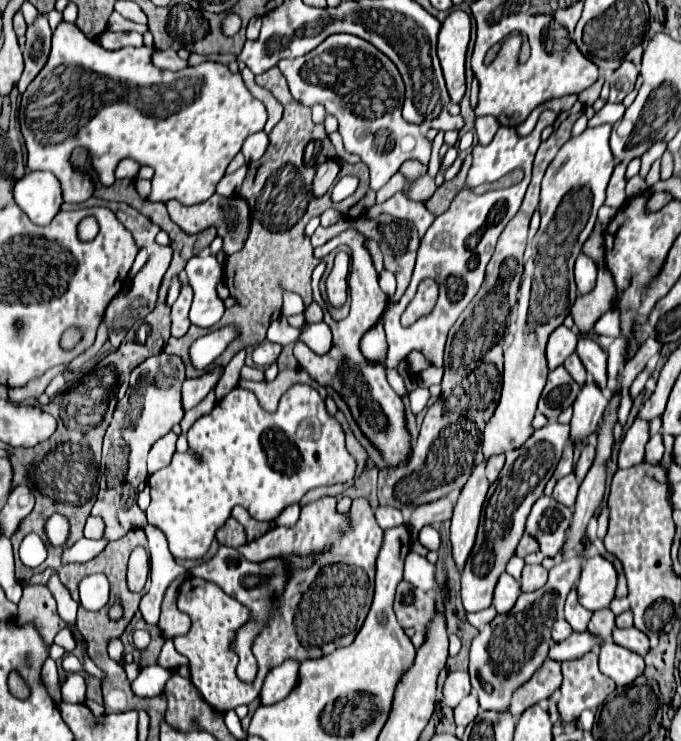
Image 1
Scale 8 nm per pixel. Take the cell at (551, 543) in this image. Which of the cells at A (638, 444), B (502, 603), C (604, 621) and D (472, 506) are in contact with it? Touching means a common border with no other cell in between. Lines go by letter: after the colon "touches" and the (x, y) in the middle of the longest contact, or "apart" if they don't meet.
A: apart
B: apart
C: apart
D: apart

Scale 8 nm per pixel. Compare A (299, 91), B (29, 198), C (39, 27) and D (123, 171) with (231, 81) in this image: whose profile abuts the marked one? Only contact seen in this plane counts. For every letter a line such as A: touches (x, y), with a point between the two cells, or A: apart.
A: apart
B: touches (56, 177)
C: touches (44, 64)
D: touches (123, 159)

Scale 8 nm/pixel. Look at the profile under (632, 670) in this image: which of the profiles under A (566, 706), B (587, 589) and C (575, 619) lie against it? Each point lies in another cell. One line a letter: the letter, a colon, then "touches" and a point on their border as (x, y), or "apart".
A: touches (604, 673)
B: apart
C: apart

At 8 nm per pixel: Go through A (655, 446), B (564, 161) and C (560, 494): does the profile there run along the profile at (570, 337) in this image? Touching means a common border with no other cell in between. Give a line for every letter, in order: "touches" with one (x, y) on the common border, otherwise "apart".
A: apart
B: touches (546, 346)
C: apart

